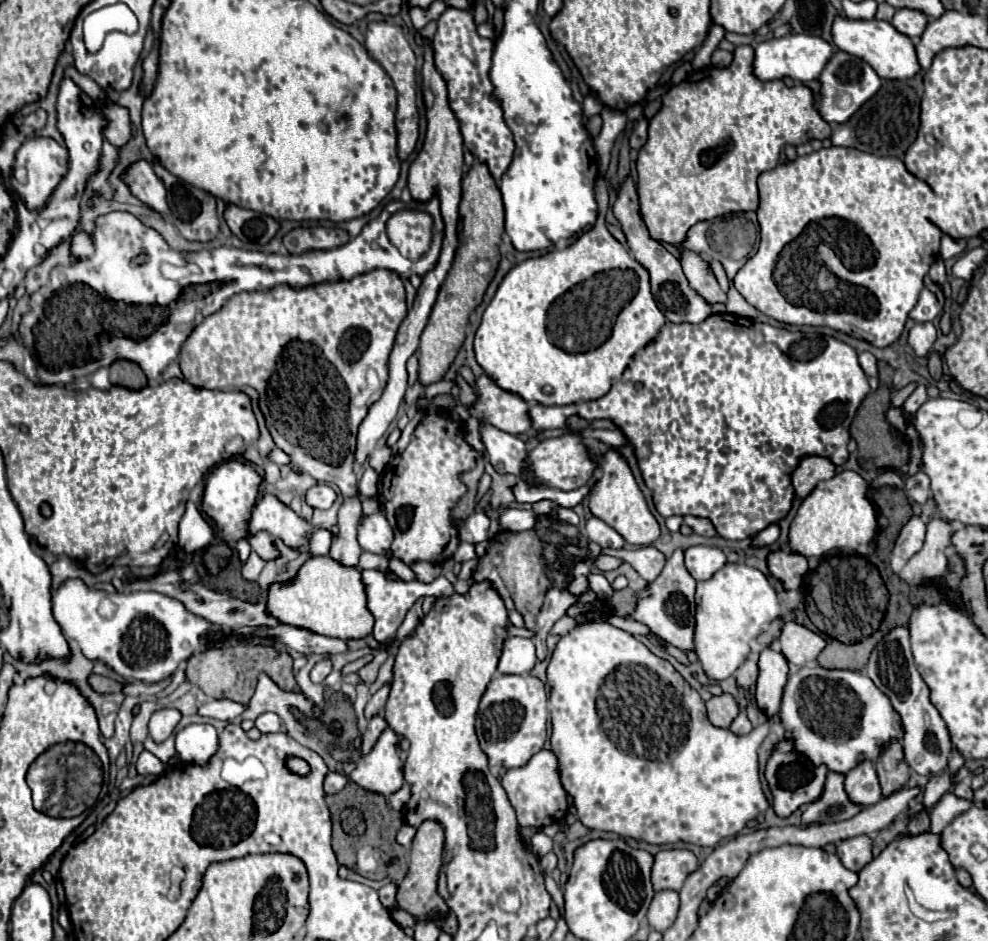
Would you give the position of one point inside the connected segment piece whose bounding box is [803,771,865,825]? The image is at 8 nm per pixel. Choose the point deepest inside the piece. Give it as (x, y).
(834, 805)

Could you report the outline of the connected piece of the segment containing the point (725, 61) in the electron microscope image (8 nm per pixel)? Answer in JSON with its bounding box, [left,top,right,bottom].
[711,48,733,68]

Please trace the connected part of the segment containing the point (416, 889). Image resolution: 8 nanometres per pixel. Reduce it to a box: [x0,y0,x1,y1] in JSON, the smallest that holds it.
[397,821,449,917]

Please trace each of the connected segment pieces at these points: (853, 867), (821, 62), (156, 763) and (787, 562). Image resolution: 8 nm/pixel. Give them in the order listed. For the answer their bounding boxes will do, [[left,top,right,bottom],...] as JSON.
[[837,835,873,873],[753,35,831,83],[137,751,163,775],[767,551,807,589]]

